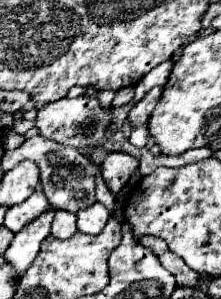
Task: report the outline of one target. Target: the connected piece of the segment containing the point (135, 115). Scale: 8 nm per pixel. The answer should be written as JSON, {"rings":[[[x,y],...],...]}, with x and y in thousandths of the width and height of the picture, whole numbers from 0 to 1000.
{"rings":[[[697,291],[697,298],[679,298],[624,344],[597,351],[597,365],[588,365],[588,378],[579,378],[579,411],[597,418],[597,431],[670,418],[670,398],[679,398],[679,385],[688,385],[688,371],[697,371],[697,358],[706,358],[724,318],[733,318],[733,291]]]}

